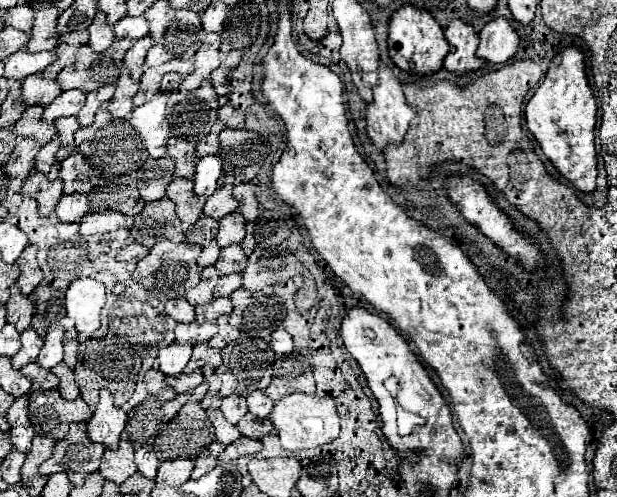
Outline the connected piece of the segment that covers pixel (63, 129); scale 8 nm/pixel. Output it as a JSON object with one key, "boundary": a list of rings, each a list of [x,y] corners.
{"boundary":[[[59,118],[59,120],[55,120],[55,126],[57,126],[57,134],[59,134],[59,138],[61,138],[61,142],[63,142],[63,146],[61,146],[61,150],[59,150],[59,160],[63,160],[63,158],[67,158],[69,154],[71,154],[71,148],[73,148],[73,134],[81,128],[81,124],[77,122],[77,118]]]}

